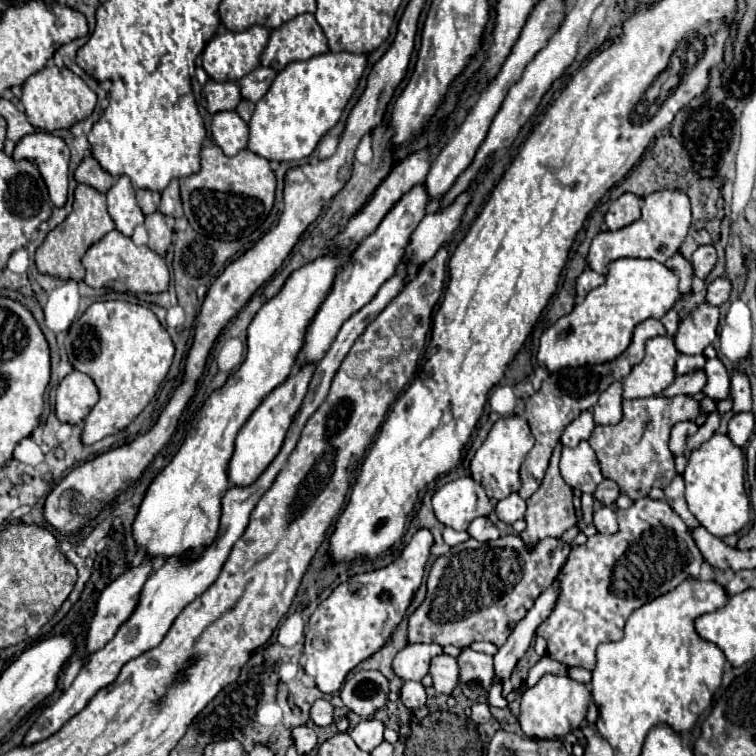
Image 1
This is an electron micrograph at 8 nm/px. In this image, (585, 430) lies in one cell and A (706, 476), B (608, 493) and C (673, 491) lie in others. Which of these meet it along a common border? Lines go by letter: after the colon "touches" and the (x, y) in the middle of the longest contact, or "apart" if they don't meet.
A: apart
B: apart
C: apart

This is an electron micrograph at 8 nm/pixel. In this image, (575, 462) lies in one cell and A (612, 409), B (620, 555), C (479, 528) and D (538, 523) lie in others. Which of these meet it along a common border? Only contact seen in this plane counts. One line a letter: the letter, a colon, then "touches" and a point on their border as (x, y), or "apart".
A: apart
B: apart
C: apart
D: touches (560, 473)

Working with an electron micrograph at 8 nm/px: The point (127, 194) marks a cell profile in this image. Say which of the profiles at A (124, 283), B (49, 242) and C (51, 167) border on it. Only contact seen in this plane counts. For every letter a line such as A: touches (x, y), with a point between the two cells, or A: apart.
A: touches (122, 233)
B: touches (108, 211)
C: apart

